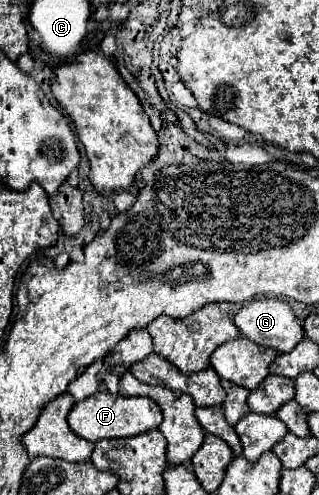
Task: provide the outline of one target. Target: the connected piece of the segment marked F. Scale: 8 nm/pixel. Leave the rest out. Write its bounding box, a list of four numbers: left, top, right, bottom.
[68,393,162,443]

